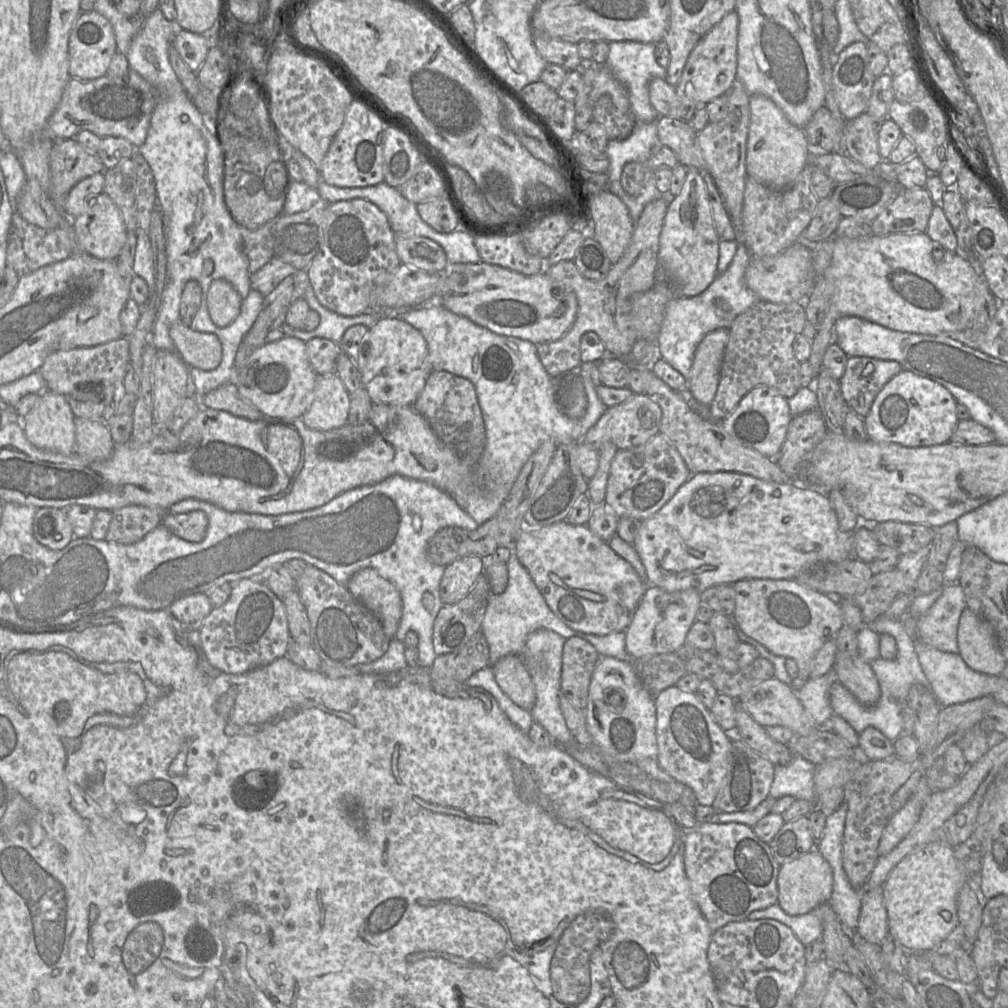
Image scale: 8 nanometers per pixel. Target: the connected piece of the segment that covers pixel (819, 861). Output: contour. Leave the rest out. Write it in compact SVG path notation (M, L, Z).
M814 848L803 856L781 865L778 874L778 905L790 916L804 915L822 904L828 904L833 890L833 873L829 863L820 852Z

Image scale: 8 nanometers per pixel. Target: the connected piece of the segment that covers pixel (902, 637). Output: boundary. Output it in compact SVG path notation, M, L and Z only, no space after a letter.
M881 615L865 626L868 626L879 635L891 635L897 644L897 655L893 660L878 657L870 663L879 683L880 698L875 705L863 705L839 681L835 681L829 692L830 705L833 713L843 718L858 734L867 727L874 727L886 738L894 742L903 735L902 703L906 702L910 688L914 684L921 684L929 688L929 681L919 663L915 651L915 639L907 633L899 620L891 620Z

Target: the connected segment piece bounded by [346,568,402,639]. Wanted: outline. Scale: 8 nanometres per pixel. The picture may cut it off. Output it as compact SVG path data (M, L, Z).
M373 568L357 571L346 588L379 619L386 636L394 638L402 616L398 589Z

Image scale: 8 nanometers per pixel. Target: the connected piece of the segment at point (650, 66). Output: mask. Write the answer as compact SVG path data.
M613 41L609 43L610 50L604 67L626 87L631 109L637 122L648 123L658 120L661 116L650 103L648 85L653 78L666 79L667 69L656 61L655 44L637 41Z

